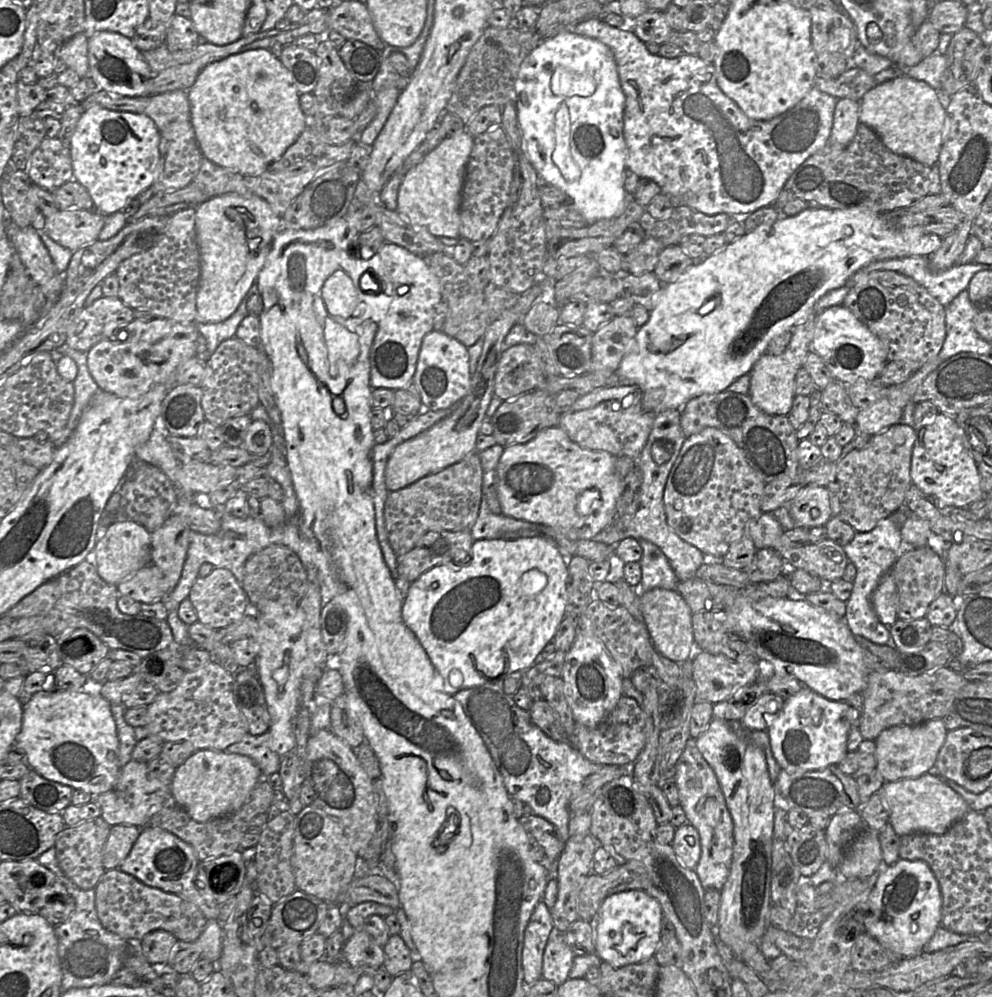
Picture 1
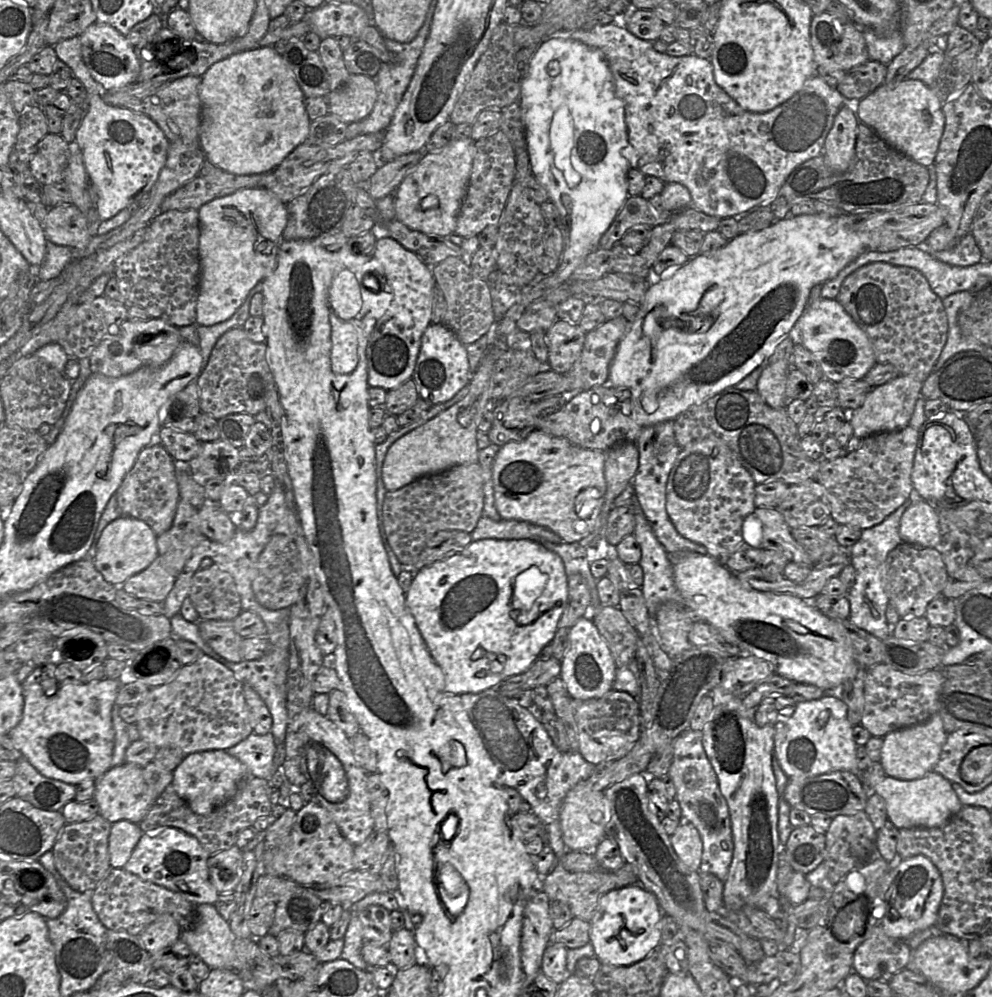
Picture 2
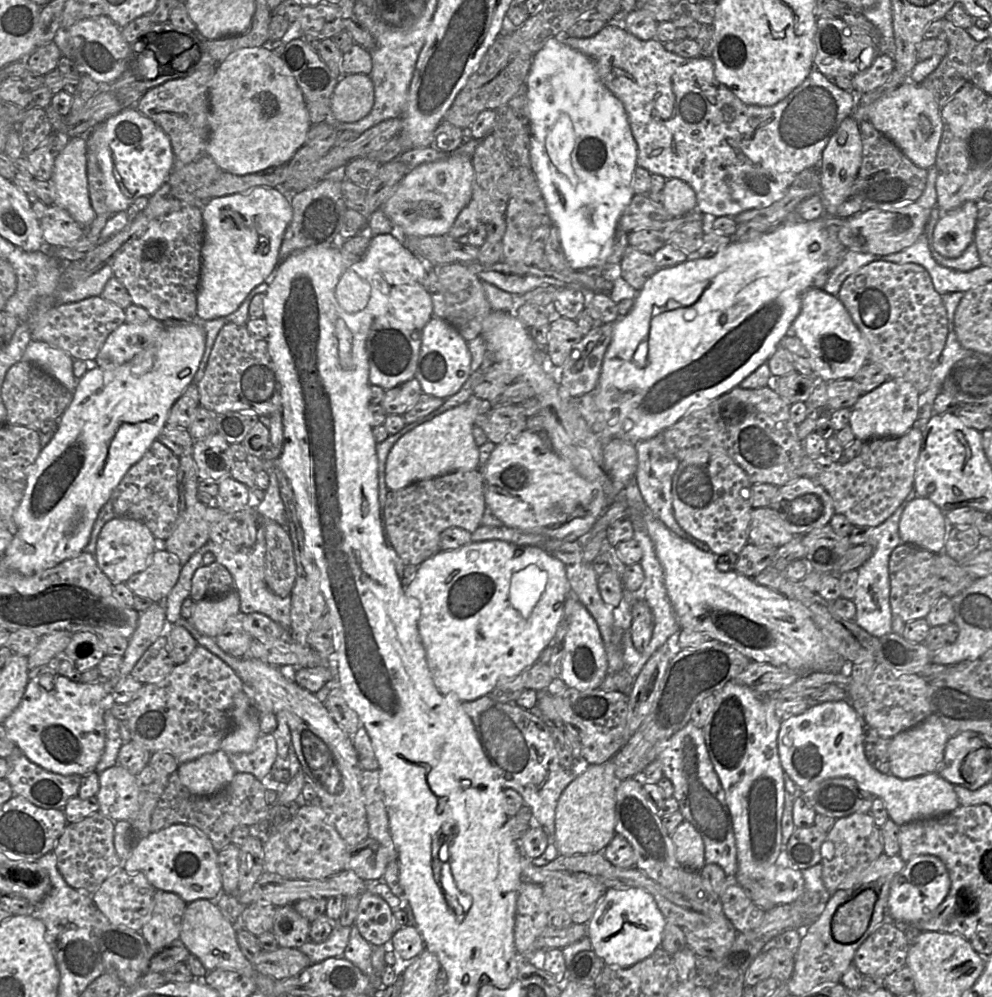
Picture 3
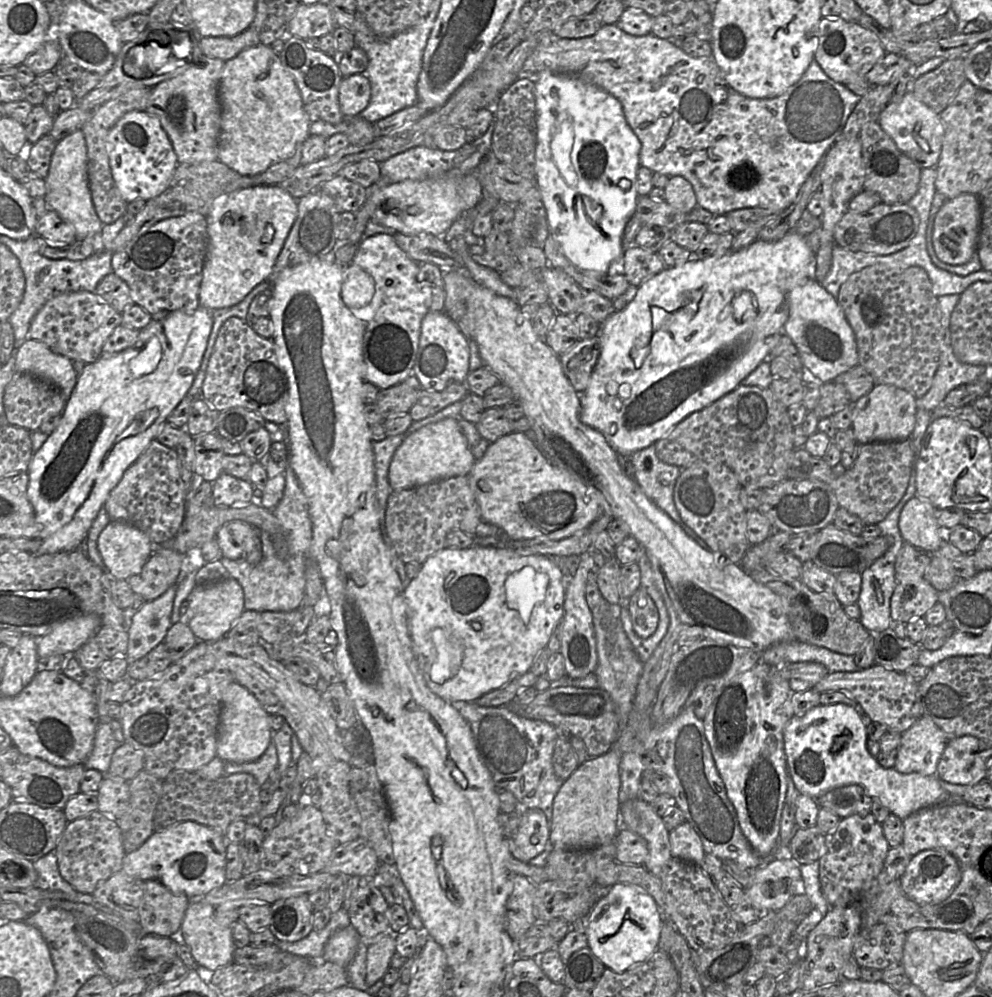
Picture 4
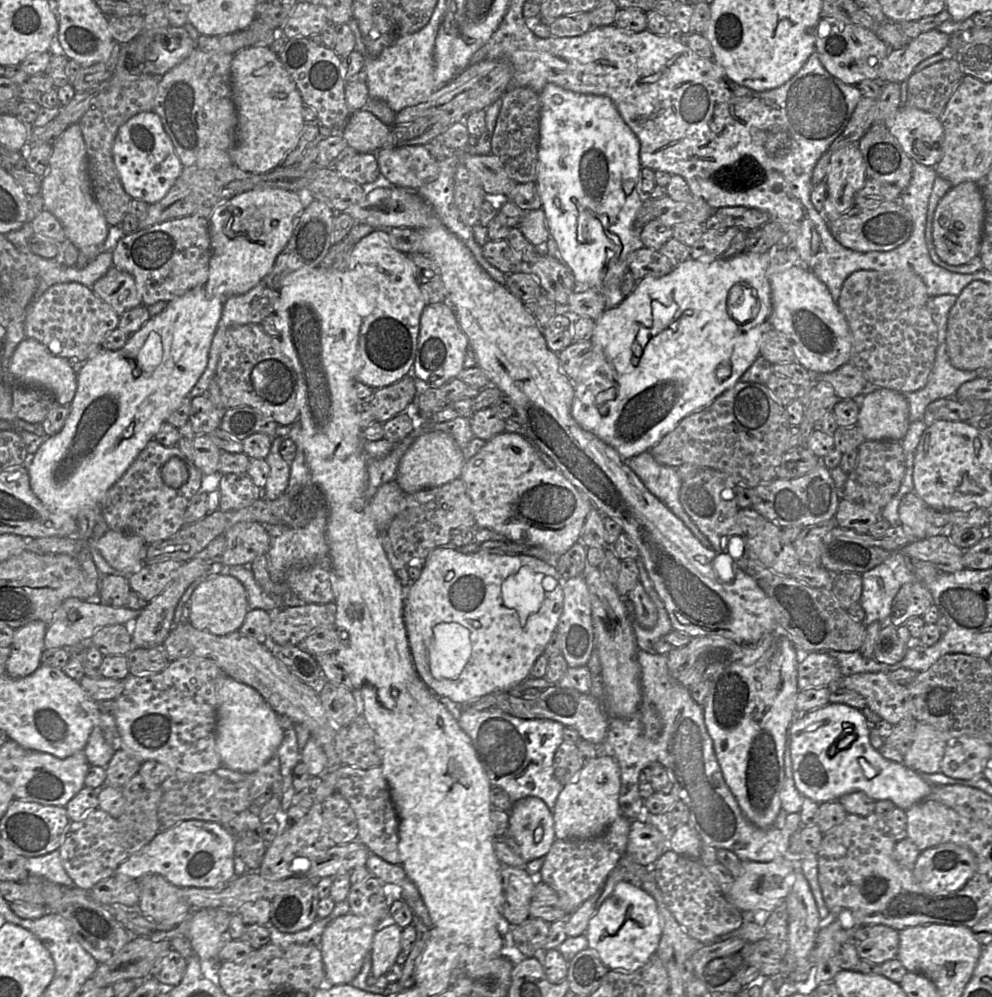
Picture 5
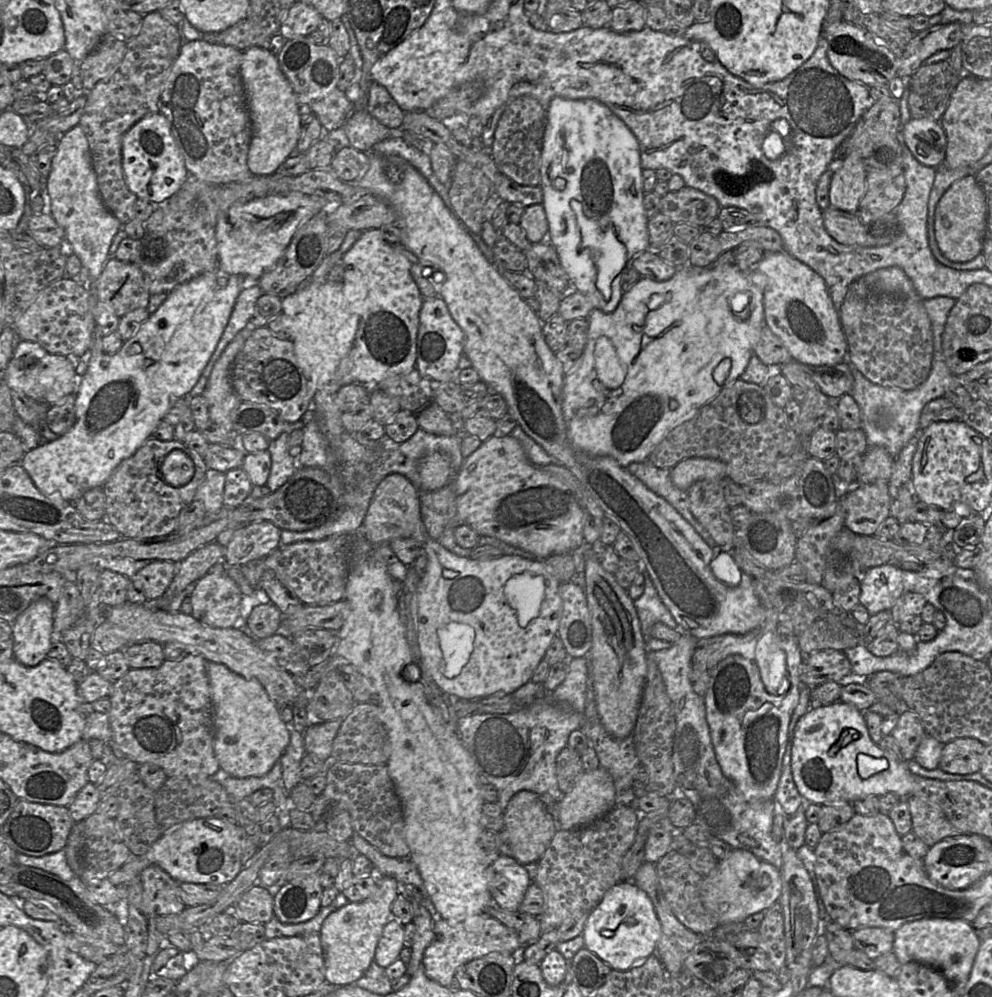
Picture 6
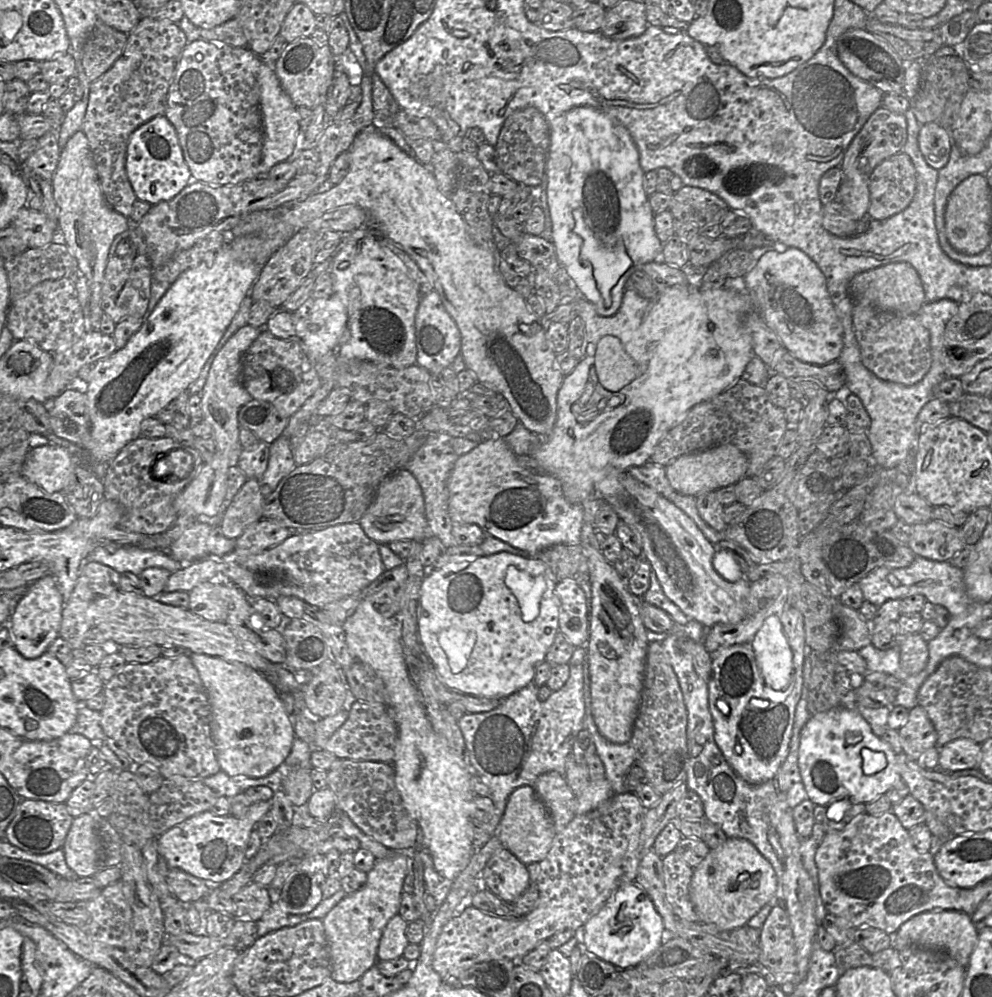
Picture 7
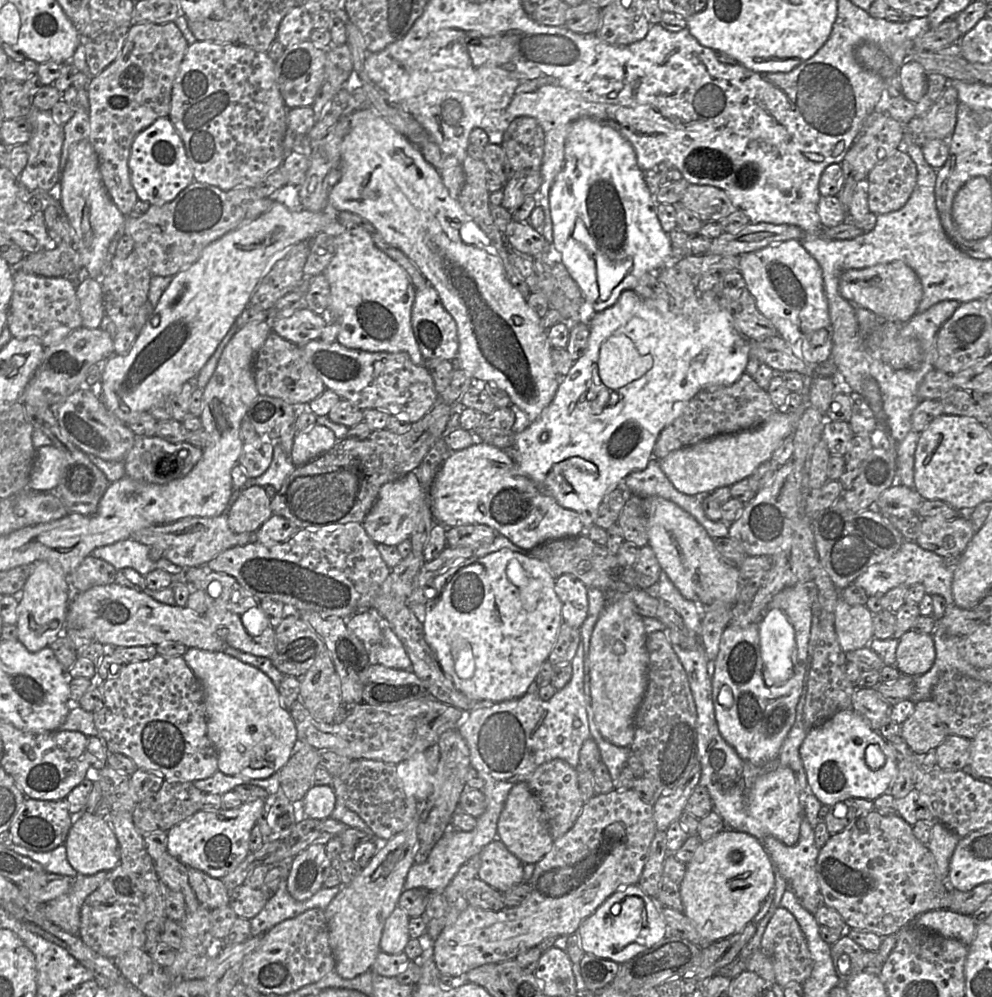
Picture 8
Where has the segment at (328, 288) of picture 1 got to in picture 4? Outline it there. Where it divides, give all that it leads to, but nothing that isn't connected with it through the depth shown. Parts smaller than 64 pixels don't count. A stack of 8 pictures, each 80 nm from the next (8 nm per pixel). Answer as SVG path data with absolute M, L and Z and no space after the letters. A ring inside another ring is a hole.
M364 270L351 271L345 277L341 286L341 298L349 308L361 308L370 303L375 288L374 279Z

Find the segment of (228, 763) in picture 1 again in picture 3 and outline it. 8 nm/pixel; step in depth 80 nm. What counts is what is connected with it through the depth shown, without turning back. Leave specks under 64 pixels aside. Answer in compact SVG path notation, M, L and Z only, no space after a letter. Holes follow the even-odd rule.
M219 749L182 763L177 768L181 783L193 794L210 796L224 788L236 774L229 755Z

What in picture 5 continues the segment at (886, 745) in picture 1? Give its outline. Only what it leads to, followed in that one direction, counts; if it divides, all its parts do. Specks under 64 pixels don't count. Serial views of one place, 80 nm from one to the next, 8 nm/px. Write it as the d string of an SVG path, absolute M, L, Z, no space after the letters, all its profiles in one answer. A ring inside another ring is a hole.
M916 723L913 742L903 756L903 764L916 772L937 773L946 745L947 742L933 726Z

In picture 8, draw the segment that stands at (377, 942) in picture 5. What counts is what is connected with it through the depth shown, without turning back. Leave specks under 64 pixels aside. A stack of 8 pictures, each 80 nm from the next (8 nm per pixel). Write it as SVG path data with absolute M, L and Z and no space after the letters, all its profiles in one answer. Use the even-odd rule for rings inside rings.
M397 906L386 920L380 940L380 950L387 954L404 952L411 938L409 922L410 917L400 906Z

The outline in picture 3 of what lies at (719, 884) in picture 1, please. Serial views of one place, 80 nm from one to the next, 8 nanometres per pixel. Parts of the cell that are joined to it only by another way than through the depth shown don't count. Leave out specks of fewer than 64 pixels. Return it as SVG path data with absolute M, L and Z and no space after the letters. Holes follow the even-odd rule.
M689 721L664 743L656 759L662 764L664 776L673 784L673 797L678 801L684 820L689 821L702 837L705 863L715 863L722 867L726 876L735 877L737 847L733 821L725 791L709 756L703 729Z

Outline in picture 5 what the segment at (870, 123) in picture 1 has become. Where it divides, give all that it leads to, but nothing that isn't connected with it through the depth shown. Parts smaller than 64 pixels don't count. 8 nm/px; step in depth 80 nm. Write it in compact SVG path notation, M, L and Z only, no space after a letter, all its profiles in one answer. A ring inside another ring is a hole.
M906 105L899 108L888 129L913 161L931 167L940 161L944 130L939 117Z

